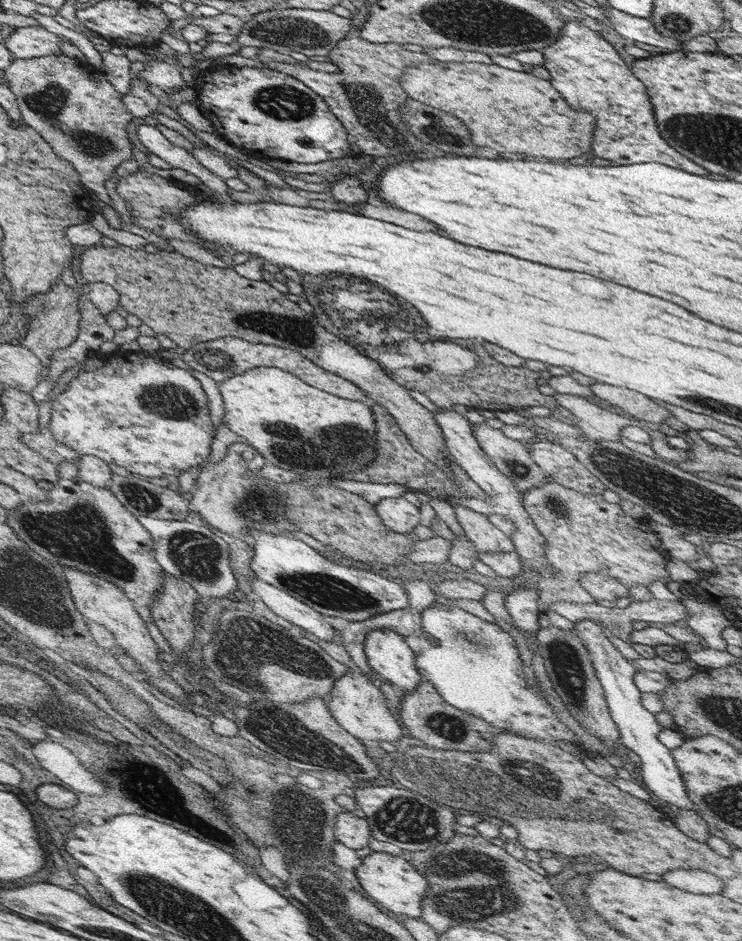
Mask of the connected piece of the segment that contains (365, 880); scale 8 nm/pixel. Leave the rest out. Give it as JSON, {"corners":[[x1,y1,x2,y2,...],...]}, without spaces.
{"corners":[[373,852,362,858,362,864,354,870,358,882,362,885,370,900,393,916,403,915,408,918,422,916,422,904,429,889,429,883,411,862,394,854,386,852]]}

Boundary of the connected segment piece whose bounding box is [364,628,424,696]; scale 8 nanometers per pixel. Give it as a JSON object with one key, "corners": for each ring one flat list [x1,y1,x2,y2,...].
{"corners":[[382,628,366,634,364,652,368,664,383,680,401,689,401,695,412,692,424,677,415,665,416,653,408,647,404,636]]}

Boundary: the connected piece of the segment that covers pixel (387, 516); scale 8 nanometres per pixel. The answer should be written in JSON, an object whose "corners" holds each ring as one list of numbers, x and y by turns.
{"corners":[[384,498,374,506,385,528,398,534,412,533,420,524,420,509,405,498]]}

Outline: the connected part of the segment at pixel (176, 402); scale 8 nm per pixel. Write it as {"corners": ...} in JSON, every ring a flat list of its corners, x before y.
{"corners":[[119,349,122,358,76,376,63,392,54,395,50,426,52,436,79,454,97,456,108,464,118,464,133,475,148,478,179,477,210,460,211,444,217,429,210,419,208,398,200,382,186,370,150,353]]}

